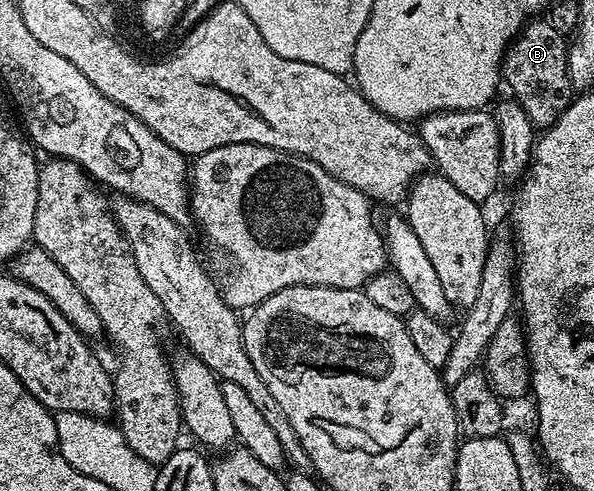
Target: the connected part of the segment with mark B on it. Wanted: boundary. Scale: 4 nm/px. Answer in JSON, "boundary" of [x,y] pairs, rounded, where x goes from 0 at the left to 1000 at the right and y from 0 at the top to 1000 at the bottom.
{"boundary":[[[921,39],[892,41],[850,102],[848,171],[857,171],[862,204],[887,226],[887,242],[906,265],[916,267],[936,251],[966,202],[968,183],[955,145],[956,110],[955,75],[934,63]]]}

